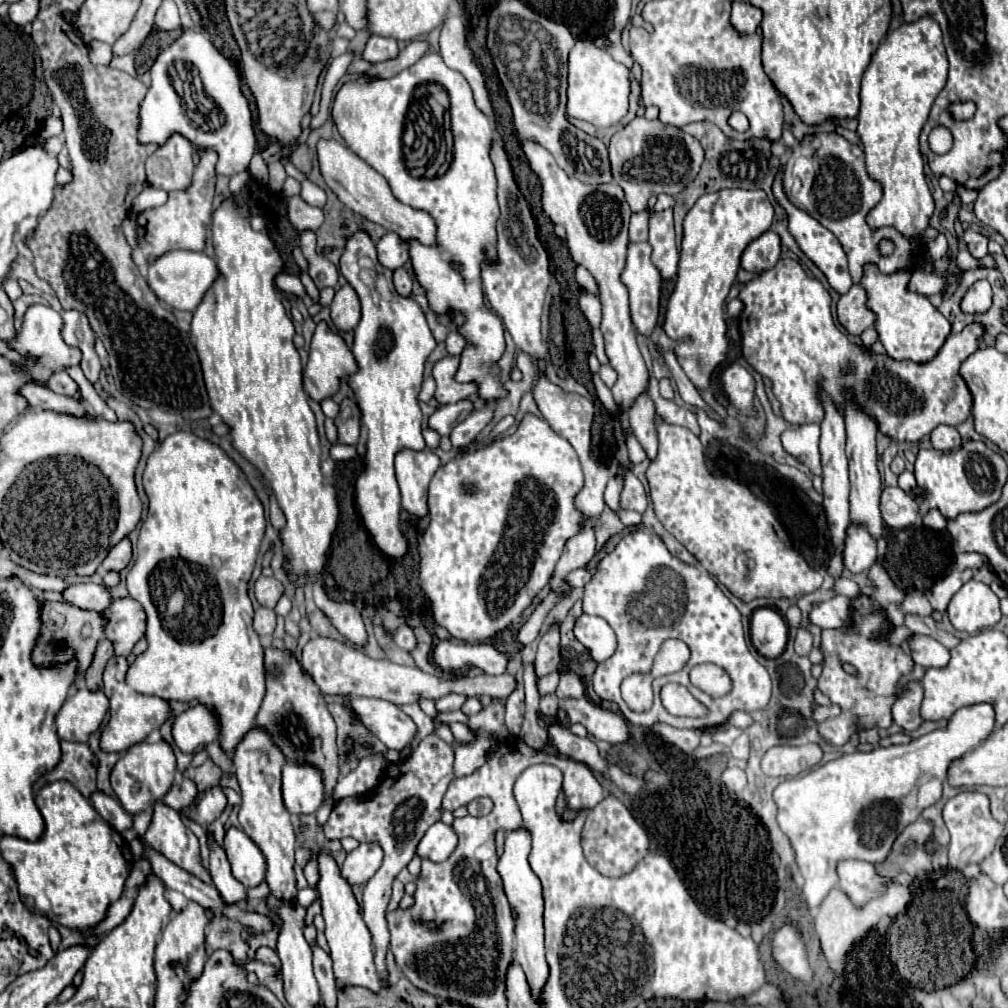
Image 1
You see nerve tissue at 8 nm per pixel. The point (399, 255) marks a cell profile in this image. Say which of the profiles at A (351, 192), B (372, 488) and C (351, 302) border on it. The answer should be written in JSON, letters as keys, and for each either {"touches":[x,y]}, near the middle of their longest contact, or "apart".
{"A":{"touches":[396,234]},"B":{"touches":[379,262]},"C":"apart"}

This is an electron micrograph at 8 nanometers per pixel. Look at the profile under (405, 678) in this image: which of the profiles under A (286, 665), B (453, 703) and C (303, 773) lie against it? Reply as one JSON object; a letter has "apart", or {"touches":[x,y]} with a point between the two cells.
{"A":{"touches":[312,680]},"B":{"touches":[451,694]},"C":"apart"}

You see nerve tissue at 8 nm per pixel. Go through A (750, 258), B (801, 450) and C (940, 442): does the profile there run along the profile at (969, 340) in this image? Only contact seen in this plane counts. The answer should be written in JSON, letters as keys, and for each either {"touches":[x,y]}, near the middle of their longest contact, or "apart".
{"A":{"touches":[770,268]},"B":{"touches":[806,423]},"C":{"touches":[941,424]}}

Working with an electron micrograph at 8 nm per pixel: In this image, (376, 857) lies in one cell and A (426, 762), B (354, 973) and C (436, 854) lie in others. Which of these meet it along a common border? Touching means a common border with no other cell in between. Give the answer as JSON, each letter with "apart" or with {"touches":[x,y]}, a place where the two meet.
{"A":{"touches":[382,857]},"B":{"touches":[344,878]},"C":"apart"}

